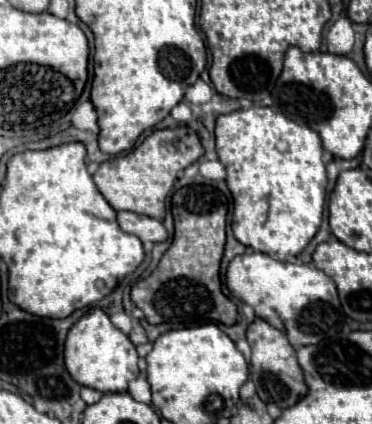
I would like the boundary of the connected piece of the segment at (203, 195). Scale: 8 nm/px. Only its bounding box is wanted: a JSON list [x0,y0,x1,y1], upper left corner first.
[132,186,238,326]

